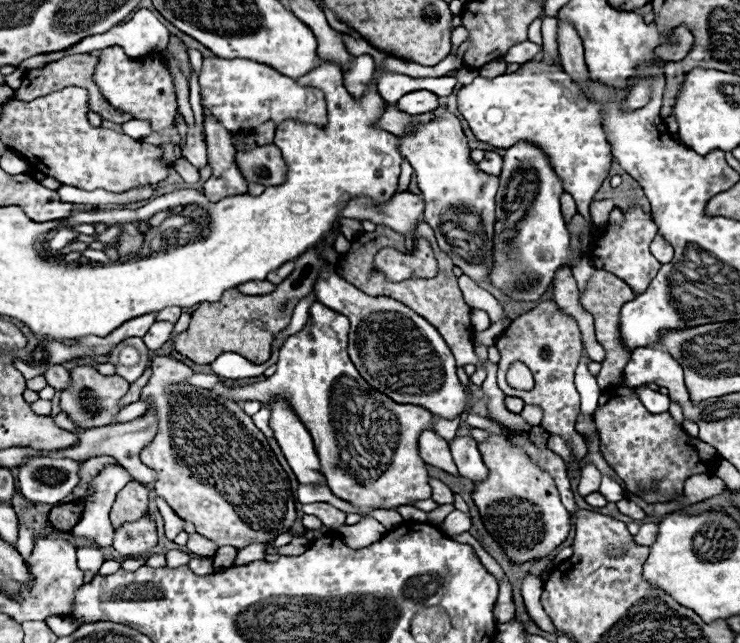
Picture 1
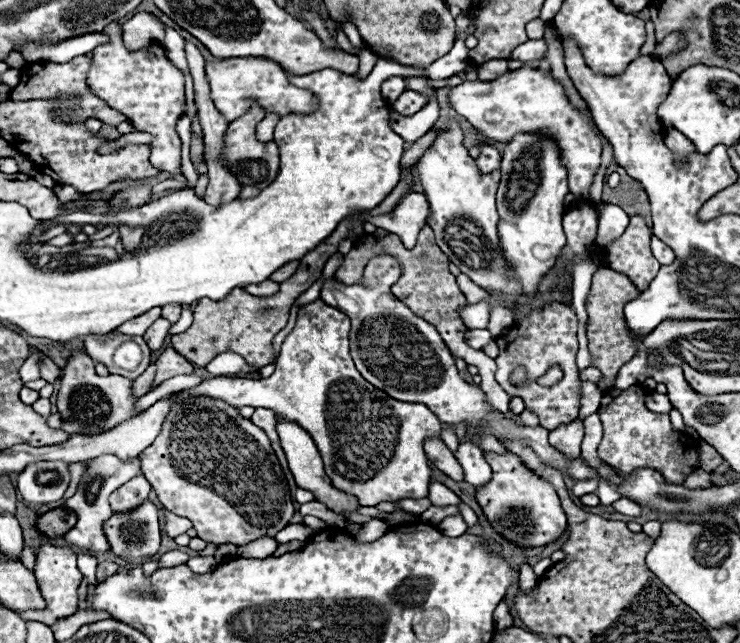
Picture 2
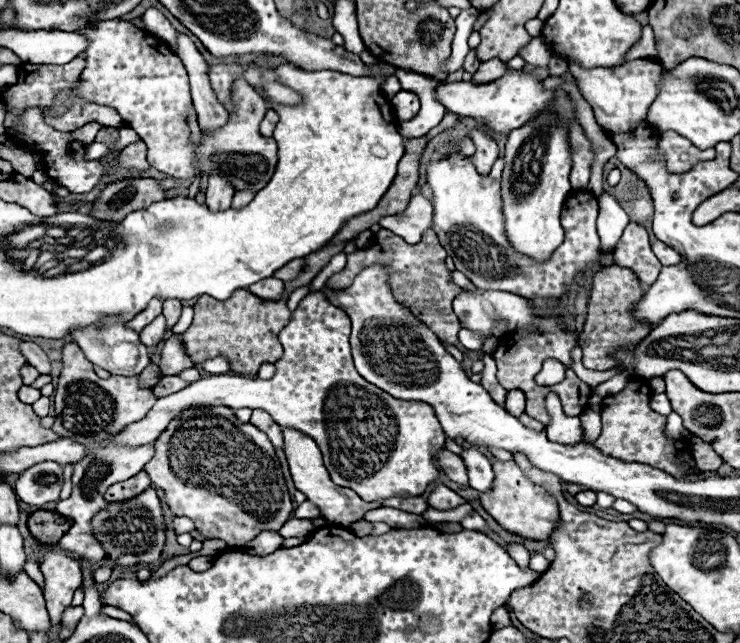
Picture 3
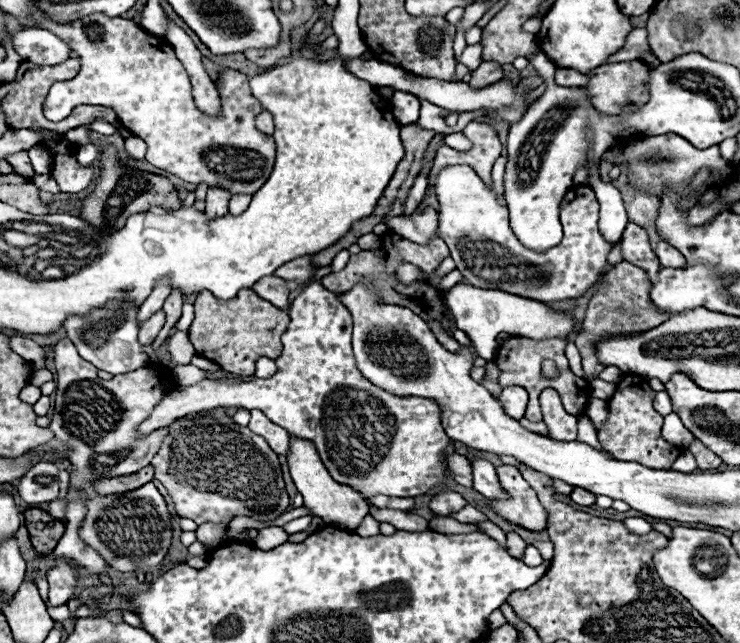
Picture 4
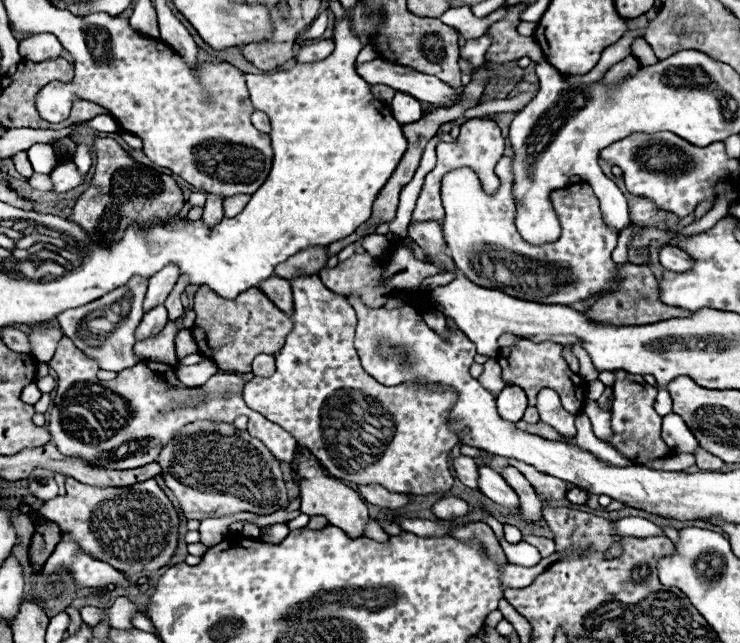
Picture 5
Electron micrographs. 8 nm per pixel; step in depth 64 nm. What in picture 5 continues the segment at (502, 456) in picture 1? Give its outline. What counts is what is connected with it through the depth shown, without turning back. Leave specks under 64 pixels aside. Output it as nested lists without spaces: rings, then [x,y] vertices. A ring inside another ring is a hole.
[[[506,468],[502,472],[504,480],[516,490],[518,498],[520,498],[520,512],[524,516],[526,522],[536,522],[540,516],[542,516],[542,504],[540,504],[540,498],[536,494],[536,490],[530,486],[530,482],[516,470],[516,468]]]

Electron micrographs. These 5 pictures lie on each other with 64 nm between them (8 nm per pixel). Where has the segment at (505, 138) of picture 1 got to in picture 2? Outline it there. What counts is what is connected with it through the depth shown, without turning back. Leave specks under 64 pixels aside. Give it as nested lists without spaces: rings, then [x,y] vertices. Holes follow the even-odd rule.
[[[524,64],[520,70],[510,70],[492,82],[474,80],[452,86],[448,100],[450,106],[486,138],[508,142],[518,132],[544,132],[554,136],[562,150],[564,166],[568,170],[570,192],[576,198],[590,198],[588,190],[600,166],[602,144],[592,130],[590,120],[576,108],[566,108],[566,94],[554,78],[548,78],[548,74],[542,74],[538,68],[530,68]]]

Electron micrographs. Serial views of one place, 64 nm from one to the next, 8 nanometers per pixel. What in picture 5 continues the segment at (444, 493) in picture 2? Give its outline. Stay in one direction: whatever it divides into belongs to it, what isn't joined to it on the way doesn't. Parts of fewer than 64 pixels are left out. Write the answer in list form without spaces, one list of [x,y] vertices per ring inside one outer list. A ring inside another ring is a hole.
[[[450,496],[450,498],[438,500],[438,502],[432,506],[432,512],[434,512],[436,518],[440,518],[440,520],[458,520],[458,518],[466,516],[468,504],[466,504],[464,500],[460,500],[460,498]]]

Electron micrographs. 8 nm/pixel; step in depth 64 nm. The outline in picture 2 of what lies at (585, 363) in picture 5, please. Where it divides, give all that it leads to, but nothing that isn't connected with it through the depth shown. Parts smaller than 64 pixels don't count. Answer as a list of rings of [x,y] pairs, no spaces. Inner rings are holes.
[[[604,266],[596,270],[592,278],[592,288],[586,300],[586,310],[588,310],[586,336],[588,336],[590,366],[598,368],[604,374],[604,382],[600,382],[598,388],[610,386],[610,380],[614,380],[620,366],[626,364],[640,346],[640,340],[628,330],[628,324],[624,318],[624,306],[638,296],[640,296],[640,290],[632,284],[632,280],[626,274],[616,272],[612,268],[604,268]]]

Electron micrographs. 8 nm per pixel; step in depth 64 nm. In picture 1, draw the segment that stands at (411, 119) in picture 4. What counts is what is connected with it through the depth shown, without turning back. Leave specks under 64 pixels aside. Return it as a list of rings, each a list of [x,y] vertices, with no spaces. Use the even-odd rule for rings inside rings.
[[[416,90],[416,92],[404,94],[396,106],[406,114],[422,114],[422,112],[430,112],[438,106],[438,96],[428,90]]]

